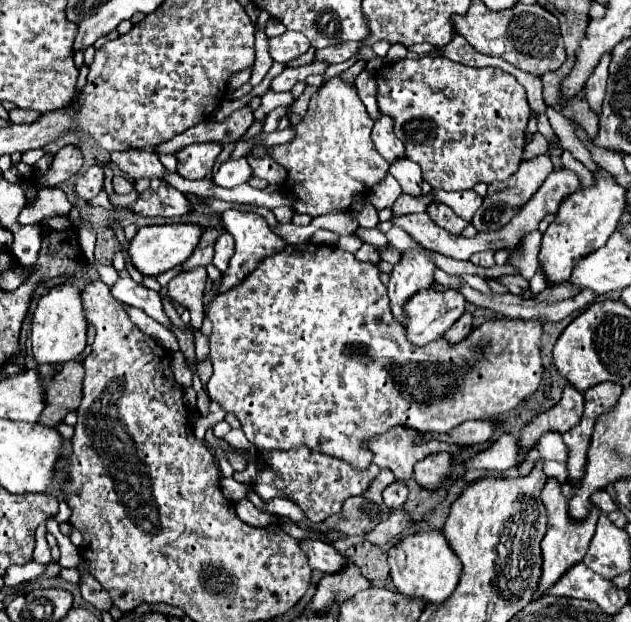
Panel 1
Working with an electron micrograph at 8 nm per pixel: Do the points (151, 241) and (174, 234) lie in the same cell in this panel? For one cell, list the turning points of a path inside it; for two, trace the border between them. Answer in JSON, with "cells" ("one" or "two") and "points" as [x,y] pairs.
{"cells":"one","points":[[163,242]]}

